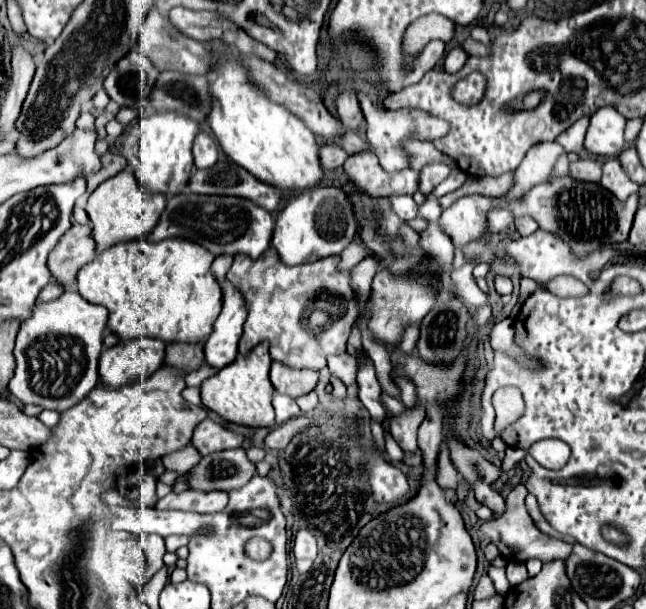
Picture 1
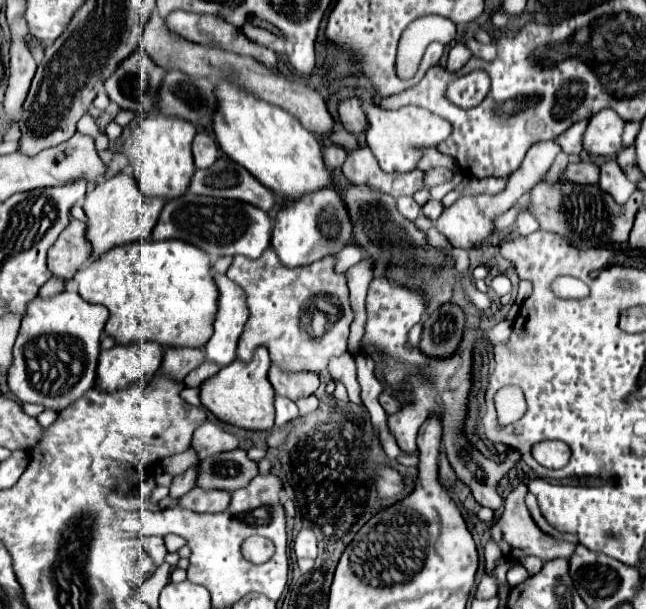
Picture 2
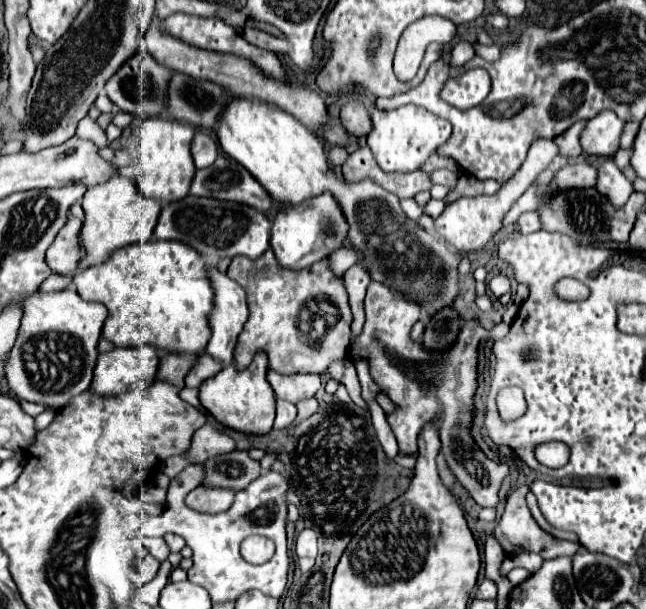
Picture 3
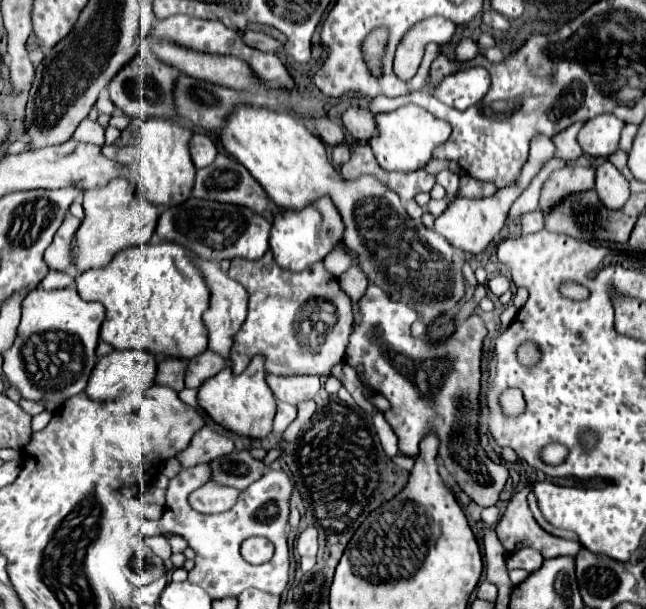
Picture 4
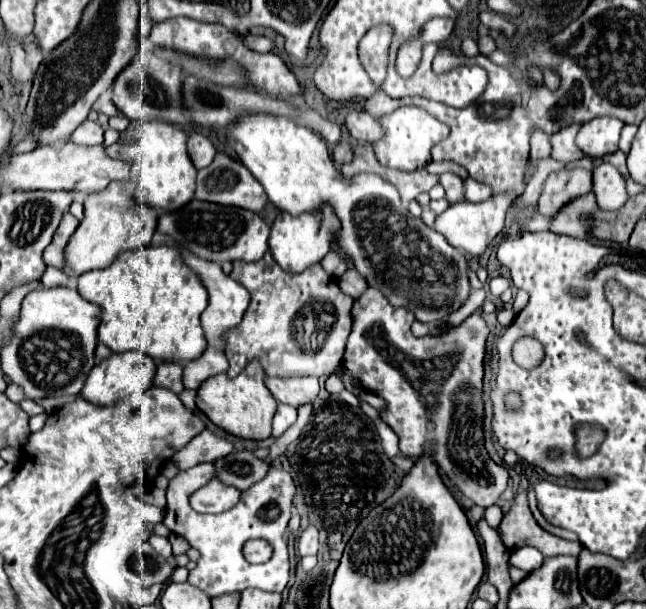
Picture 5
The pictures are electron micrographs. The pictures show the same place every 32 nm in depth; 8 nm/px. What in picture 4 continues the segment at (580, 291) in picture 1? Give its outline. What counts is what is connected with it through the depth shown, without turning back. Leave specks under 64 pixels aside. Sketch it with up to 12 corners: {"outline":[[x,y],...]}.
{"outline":[[568,282],[562,294],[572,300],[586,300],[590,292],[580,284]]}

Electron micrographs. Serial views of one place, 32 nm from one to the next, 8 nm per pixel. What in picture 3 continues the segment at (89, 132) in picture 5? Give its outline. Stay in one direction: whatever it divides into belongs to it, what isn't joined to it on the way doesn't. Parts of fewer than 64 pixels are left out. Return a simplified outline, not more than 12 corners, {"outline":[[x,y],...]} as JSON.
{"outline":[[90,116],[80,120],[76,136],[104,148],[106,134]]}

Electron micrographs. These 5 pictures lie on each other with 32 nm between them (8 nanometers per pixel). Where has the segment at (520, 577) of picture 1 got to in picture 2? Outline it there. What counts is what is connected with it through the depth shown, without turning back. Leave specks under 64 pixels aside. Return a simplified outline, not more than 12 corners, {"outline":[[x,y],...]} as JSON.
{"outline":[[522,566],[508,570],[510,586],[524,582],[530,574]]}

